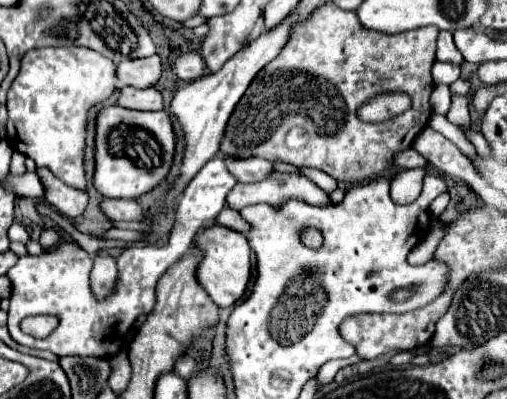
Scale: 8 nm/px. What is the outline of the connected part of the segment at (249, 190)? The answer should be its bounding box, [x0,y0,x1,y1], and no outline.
[228,173,330,211]

